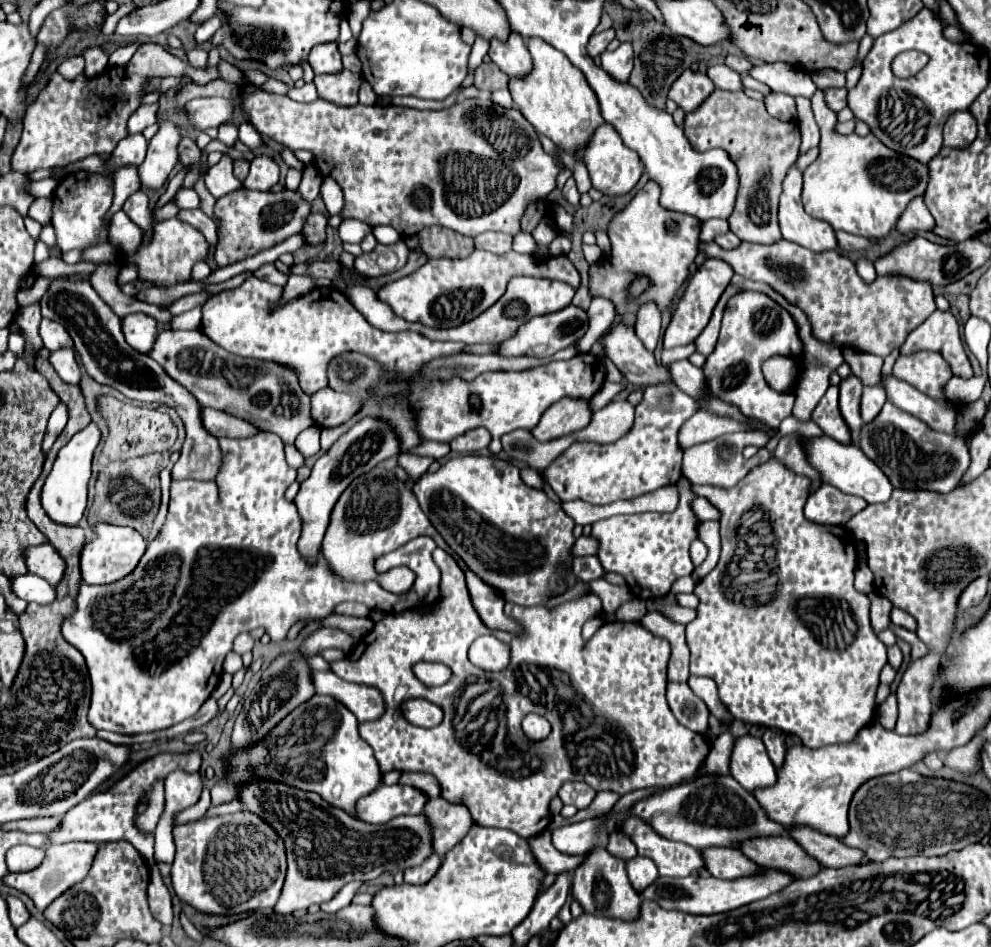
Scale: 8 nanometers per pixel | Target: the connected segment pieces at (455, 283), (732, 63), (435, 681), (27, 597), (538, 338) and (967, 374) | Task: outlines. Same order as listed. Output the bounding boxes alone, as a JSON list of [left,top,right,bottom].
[[378,251,580,329],[726,55,752,73],[414,663,450,687],[10,573,56,605],[498,305,588,359],[900,311,974,379]]

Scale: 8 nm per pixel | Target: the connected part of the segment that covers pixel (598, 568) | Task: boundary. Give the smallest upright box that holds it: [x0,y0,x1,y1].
[574,557,606,583]

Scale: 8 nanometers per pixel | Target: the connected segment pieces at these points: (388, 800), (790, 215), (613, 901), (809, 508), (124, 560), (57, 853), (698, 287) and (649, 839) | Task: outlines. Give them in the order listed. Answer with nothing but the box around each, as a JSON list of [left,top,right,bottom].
[[356,785,428,823],[778,165,836,253],[572,847,640,919],[804,483,868,525],[80,523,146,585],[2,841,98,911],[664,257,734,349],[622,817,704,877]]

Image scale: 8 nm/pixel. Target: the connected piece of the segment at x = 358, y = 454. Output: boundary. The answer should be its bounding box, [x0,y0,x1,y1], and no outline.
[294,417,400,561]

